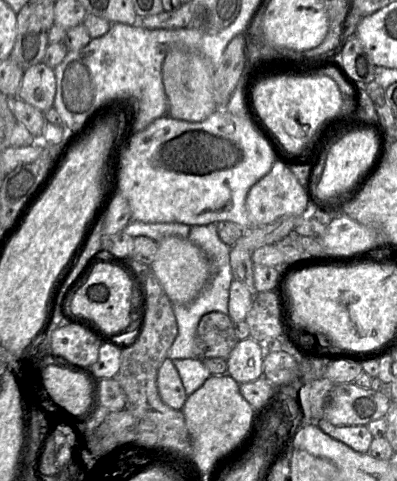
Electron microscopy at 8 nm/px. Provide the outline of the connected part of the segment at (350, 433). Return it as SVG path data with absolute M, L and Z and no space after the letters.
M324 418L309 423L316 423L330 437L343 442L359 453L367 453L374 439L365 425L336 426Z

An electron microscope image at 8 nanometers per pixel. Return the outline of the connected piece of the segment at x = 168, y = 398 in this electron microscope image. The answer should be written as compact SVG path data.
M166 358L159 367L157 387L159 395L165 404L173 409L182 410L188 395L170 358Z

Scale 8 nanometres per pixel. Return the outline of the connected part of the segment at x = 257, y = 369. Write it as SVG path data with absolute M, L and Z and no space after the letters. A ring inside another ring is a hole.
M251 337L239 340L226 359L227 374L243 384L263 376L265 350L261 343Z

